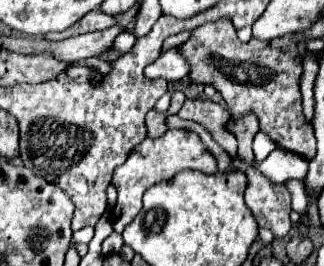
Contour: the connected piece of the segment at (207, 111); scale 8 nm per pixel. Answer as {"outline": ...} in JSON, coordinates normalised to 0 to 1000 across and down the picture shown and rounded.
{"outline":[[[574,368],[549,436],[568,444],[568,451],[580,444],[580,451],[623,466],[648,496],[660,534],[679,541],[679,556],[691,556],[710,586],[728,586],[735,526],[728,526],[722,504],[710,504],[698,489],[698,406],[685,406],[679,391],[660,391],[648,376]]]}

